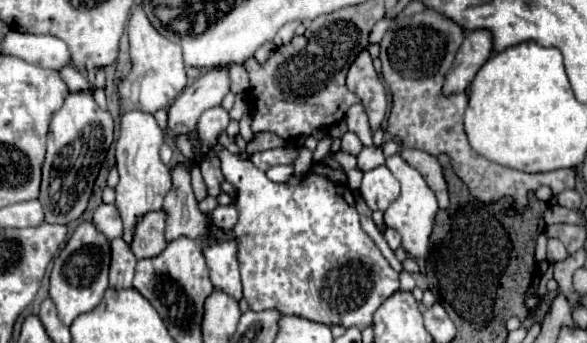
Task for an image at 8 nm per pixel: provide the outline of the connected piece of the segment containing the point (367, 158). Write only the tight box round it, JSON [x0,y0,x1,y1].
[356,147,384,173]

